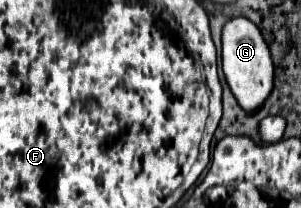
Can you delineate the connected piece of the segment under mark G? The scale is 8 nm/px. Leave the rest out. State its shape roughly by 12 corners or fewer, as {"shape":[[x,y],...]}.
{"shape":[[247,18],[223,28],[225,80],[245,112],[273,92],[275,64]]}

